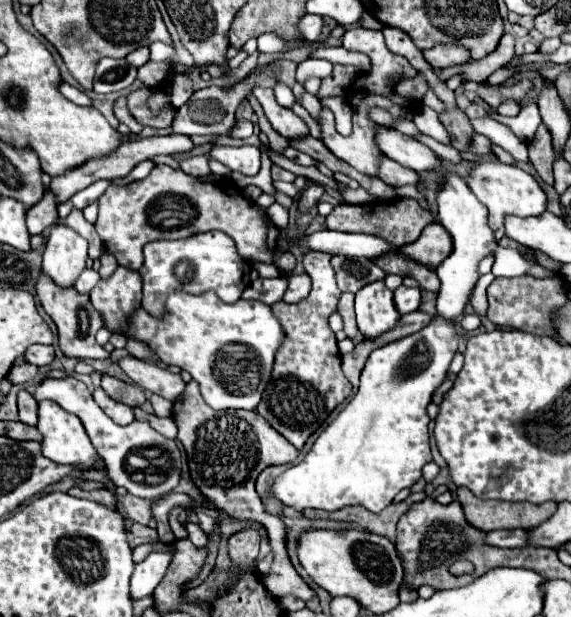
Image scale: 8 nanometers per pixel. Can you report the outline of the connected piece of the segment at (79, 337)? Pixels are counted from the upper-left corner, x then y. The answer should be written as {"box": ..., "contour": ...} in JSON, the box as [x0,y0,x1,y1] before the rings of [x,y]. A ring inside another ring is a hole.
{"box":[36,274,110,358],"contour":[[[40,274],[38,282],[36,282],[36,294],[38,300],[44,308],[44,312],[54,320],[56,328],[58,328],[58,336],[60,336],[60,348],[66,356],[72,358],[108,358],[110,354],[94,340],[96,332],[104,326],[102,324],[102,316],[98,314],[98,310],[90,304],[90,296],[78,292],[76,288],[58,288],[58,284],[52,284],[52,280],[46,274]]]}

